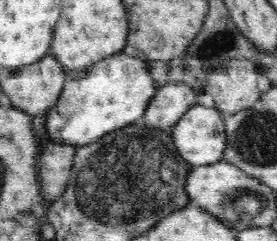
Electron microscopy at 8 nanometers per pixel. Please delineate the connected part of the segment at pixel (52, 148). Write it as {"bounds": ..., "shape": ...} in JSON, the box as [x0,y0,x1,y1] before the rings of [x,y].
{"bounds":[39,142,76,205],"shape":[[[50,142],[39,158],[41,198],[50,205],[66,190],[73,168],[76,146]]]}

